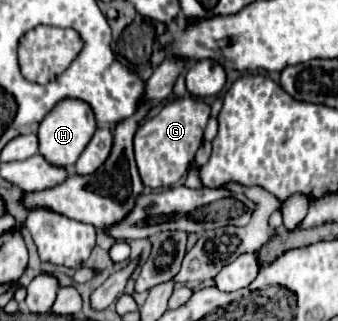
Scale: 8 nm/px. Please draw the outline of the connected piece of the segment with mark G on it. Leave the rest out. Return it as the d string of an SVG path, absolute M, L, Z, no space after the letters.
M185 96L165 104L157 116L139 124L135 132L135 160L145 186L157 190L169 188L181 180L181 176L193 166L195 152L203 142L203 128L207 126L207 120L209 106L203 100Z

